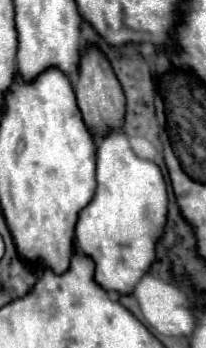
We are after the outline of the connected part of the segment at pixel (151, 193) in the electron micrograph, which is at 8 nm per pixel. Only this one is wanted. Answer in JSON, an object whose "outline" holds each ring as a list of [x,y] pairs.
{"outline":[[[111,131],[97,143],[97,191],[91,203],[81,211],[75,225],[75,247],[95,261],[95,281],[105,291],[131,295],[139,279],[155,263],[155,245],[167,223],[167,191],[159,167],[153,161],[139,159],[129,147],[123,131]]]}

